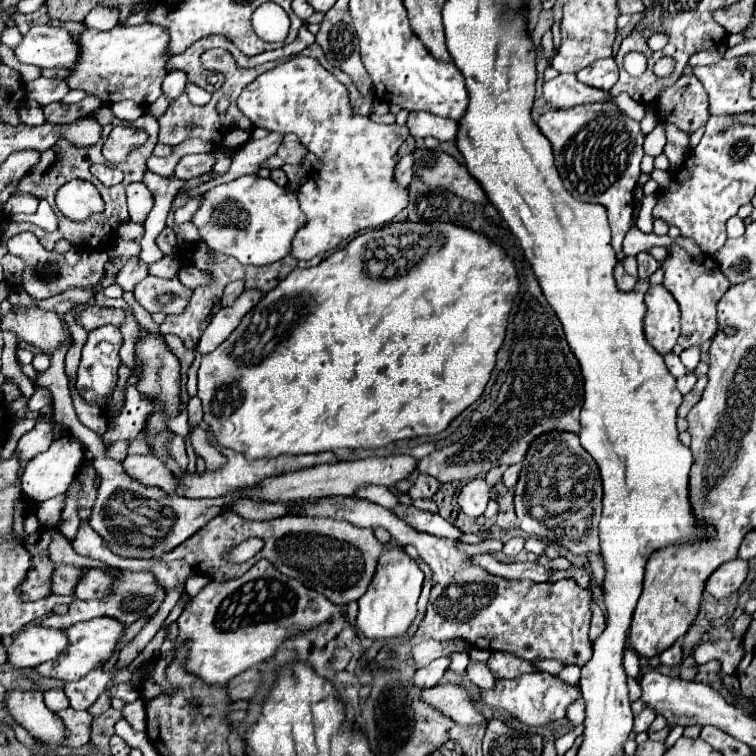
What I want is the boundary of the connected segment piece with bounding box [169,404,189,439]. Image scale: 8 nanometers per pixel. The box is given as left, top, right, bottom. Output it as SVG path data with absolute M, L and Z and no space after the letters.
M185 404L185 409L180 413L179 417L175 417L173 421L169 421L169 429L173 429L173 433L181 435L184 439L187 438L189 434L188 425L188 412L187 405Z

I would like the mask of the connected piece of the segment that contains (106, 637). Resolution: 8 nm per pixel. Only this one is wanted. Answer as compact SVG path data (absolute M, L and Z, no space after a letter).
M95 617L85 623L75 623L73 627L65 629L65 633L69 637L69 645L63 649L63 653L57 659L47 661L37 667L37 673L41 673L43 677L53 675L53 679L77 681L77 679L85 677L87 673L95 671L99 665L103 665L105 661L109 661L115 655L115 649L125 635L125 625L121 625L121 621L117 621L113 617Z

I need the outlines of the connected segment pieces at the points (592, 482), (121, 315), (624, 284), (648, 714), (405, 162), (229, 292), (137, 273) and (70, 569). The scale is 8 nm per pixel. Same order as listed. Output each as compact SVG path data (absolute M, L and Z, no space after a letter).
M545 433L537 439L531 441L525 457L523 457L523 469L521 477L515 485L515 513L519 519L519 529L525 531L529 537L539 537L547 539L551 543L557 543L561 547L567 547L573 555L599 555L601 557L601 547L599 547L599 535L597 535L597 525L601 521L601 477L597 463L585 449L581 449L581 443L577 441L575 433Z
M87 307L81 317L79 317L79 323L87 329L87 331L93 331L97 327L103 327L103 325L123 325L125 321L125 313L123 309L113 309L113 307Z
M617 263L617 267L615 267L615 281L617 281L617 287L619 287L621 291L631 291L637 279L631 277L631 275L627 275L625 269L623 269L623 265Z
M643 709L639 715L635 715L635 725L633 725L633 731L635 731L635 733L647 731L653 719L655 719L655 713L653 713L653 709Z
M407 155L407 157L403 157L403 159L397 163L395 181L397 181L397 185L401 185L401 187L409 187L411 179L413 179L413 155Z
M235 281L235 283L229 283L223 291L223 297L221 297L221 303L223 307L229 307L233 305L233 301L243 293L243 283L241 281Z
M135 259L131 261L131 265L127 265L125 269L119 271L119 275L115 277L115 283L121 285L125 291L133 291L135 285L147 275L147 267L143 263L137 263Z
M57 565L53 571L53 591L57 595L73 595L73 589L77 587L77 579L81 579L81 573L85 569L75 565Z

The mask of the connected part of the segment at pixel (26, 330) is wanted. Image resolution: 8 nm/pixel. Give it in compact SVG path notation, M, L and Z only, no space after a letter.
M27 307L27 311L17 315L9 311L3 317L1 329L13 331L17 339L31 343L49 355L59 349L69 337L69 331L63 327L63 319L55 311L43 311L37 307Z

